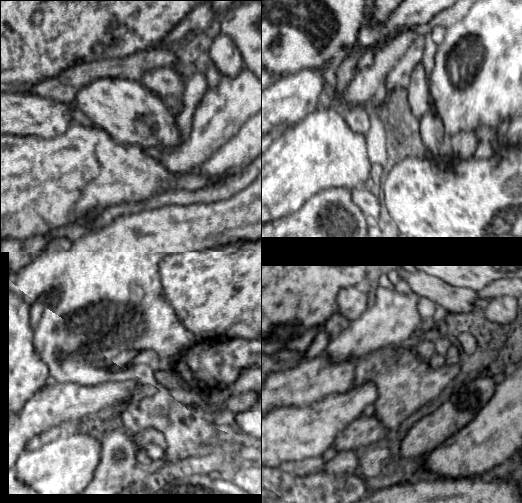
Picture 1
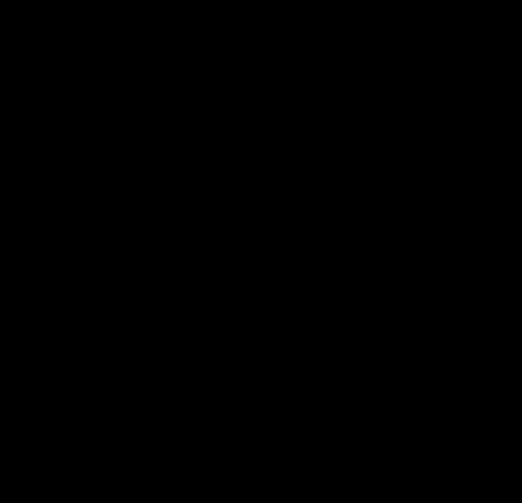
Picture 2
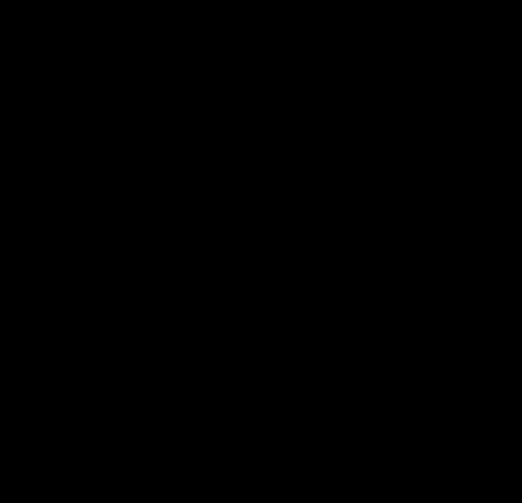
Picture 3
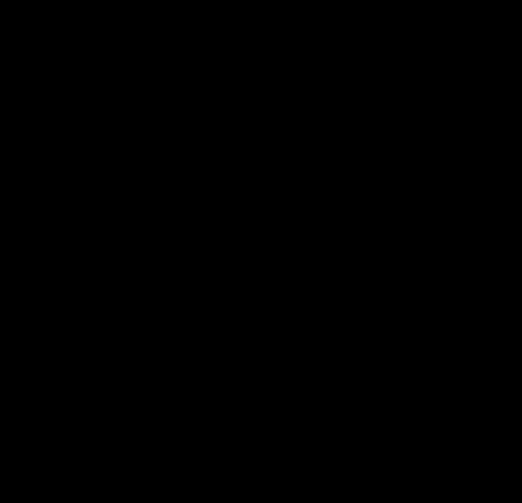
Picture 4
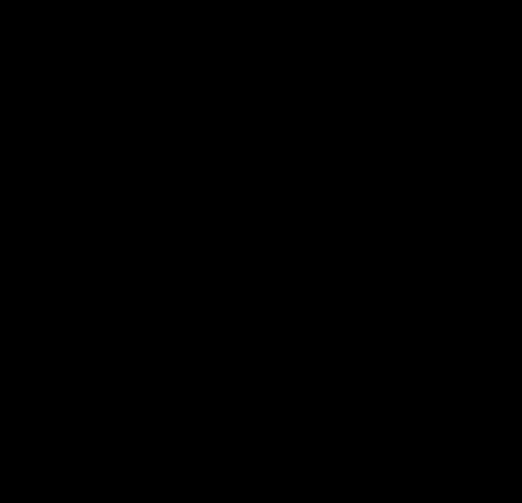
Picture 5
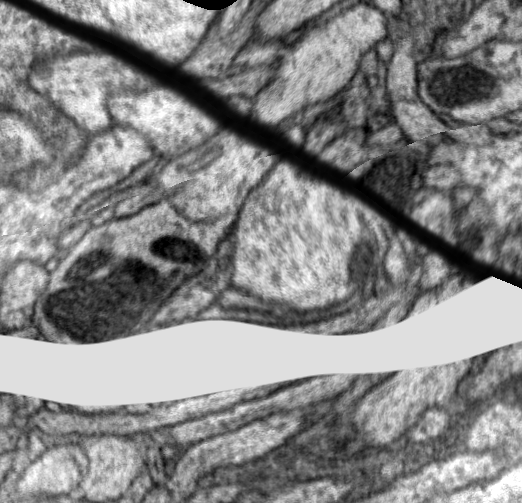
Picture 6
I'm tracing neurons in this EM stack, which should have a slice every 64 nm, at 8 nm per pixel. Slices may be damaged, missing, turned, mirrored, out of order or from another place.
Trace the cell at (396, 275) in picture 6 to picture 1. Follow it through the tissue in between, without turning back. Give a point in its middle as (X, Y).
(353, 304)

